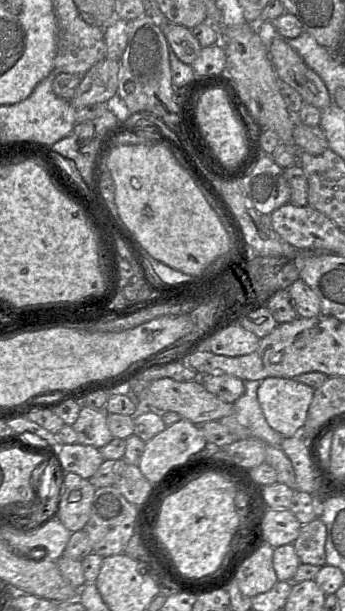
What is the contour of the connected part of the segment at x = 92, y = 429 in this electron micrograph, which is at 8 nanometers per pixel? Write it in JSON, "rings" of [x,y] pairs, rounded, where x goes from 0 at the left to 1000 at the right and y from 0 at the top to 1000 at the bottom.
{"rings":[[[238,663],[229,681],[209,699],[223,710],[223,725],[284,735],[313,727],[325,714],[307,691],[307,673]]]}

